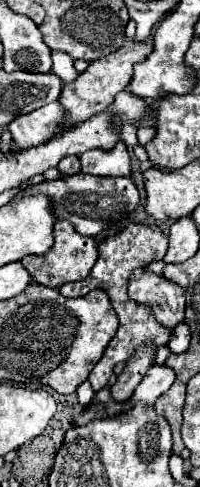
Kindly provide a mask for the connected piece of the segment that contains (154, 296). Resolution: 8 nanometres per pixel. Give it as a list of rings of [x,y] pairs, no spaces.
[[[136,271],[128,283],[128,295],[150,309],[154,319],[170,333],[184,321],[184,289],[162,275]]]

